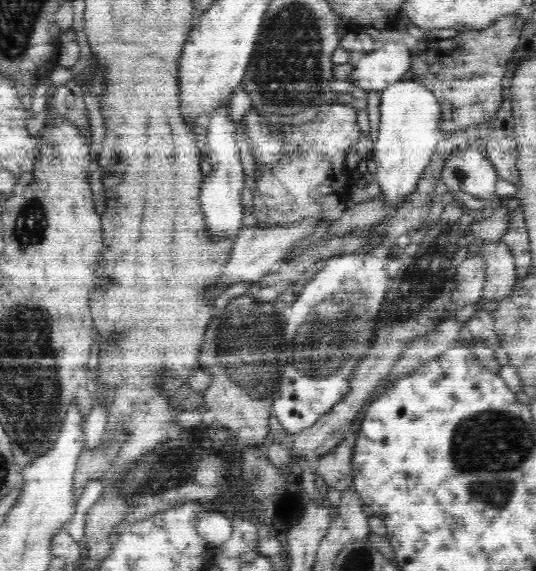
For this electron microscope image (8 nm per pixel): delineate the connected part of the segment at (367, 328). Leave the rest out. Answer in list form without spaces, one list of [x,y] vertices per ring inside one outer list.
[[[352,252],[352,255],[336,255],[327,258],[320,265],[320,268],[316,272],[316,275],[302,288],[302,291],[295,297],[295,302],[287,304],[284,311],[282,312],[284,318],[284,335],[283,341],[285,348],[280,352],[280,366],[284,366],[281,373],[280,384],[278,385],[277,392],[273,398],[272,412],[273,416],[280,421],[280,424],[284,426],[284,431],[291,434],[296,434],[299,431],[307,430],[310,427],[316,425],[317,422],[324,415],[330,413],[340,402],[343,401],[343,397],[350,391],[348,383],[350,383],[350,377],[356,369],[356,365],[360,363],[360,359],[370,351],[372,347],[372,337],[374,337],[374,330],[378,313],[382,307],[382,302],[387,295],[388,289],[388,275],[386,275],[386,269],[384,269],[384,263],[386,259],[380,259],[380,257],[370,257],[368,255],[362,255],[362,252]]]

